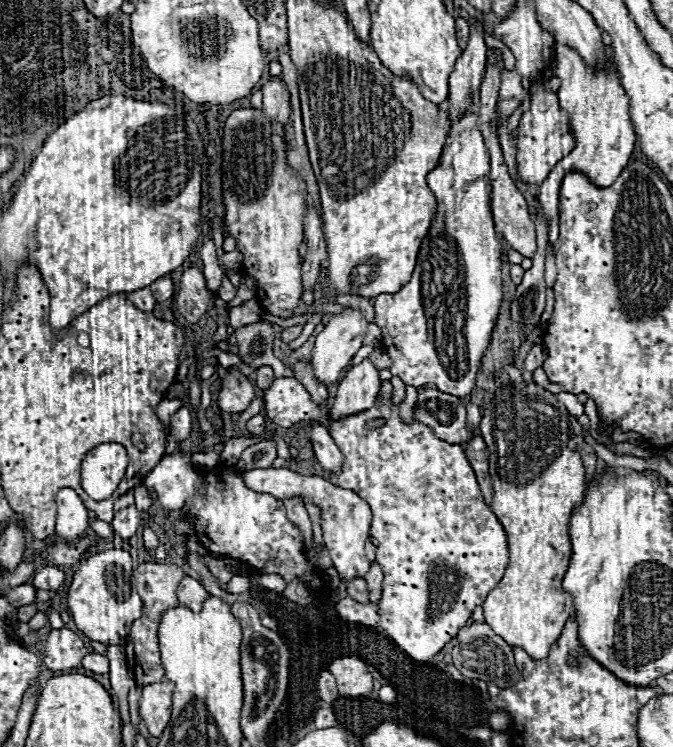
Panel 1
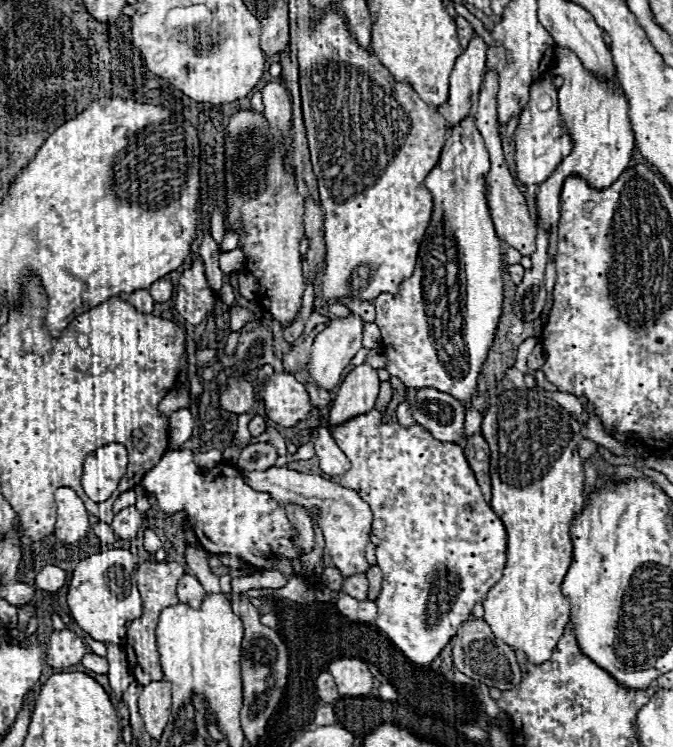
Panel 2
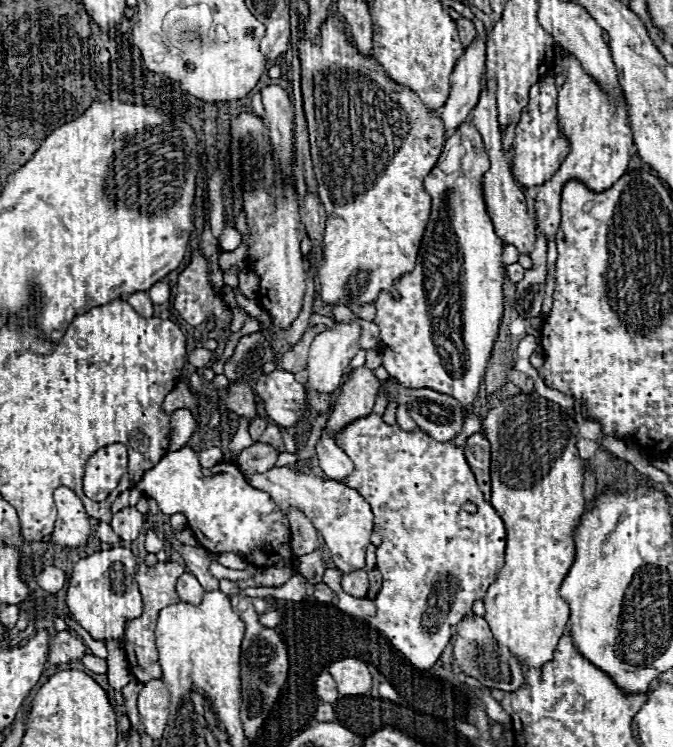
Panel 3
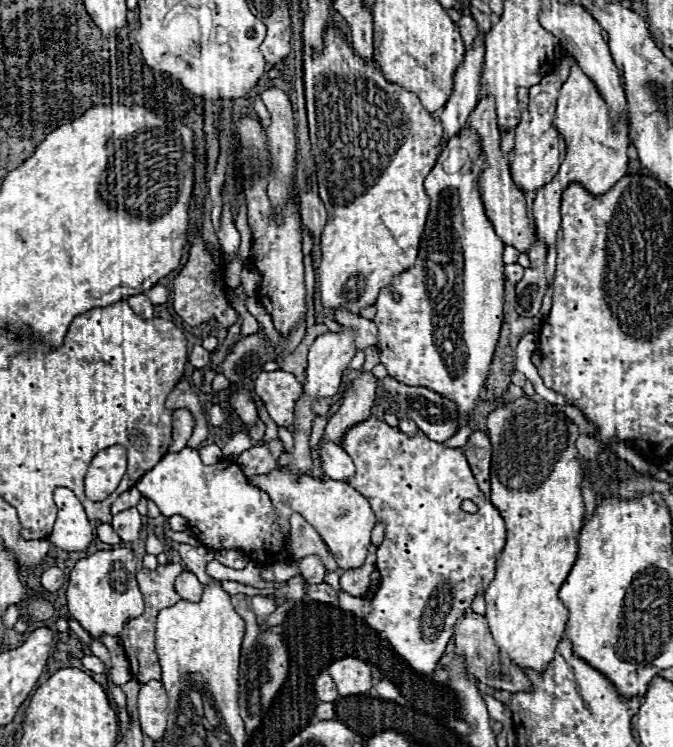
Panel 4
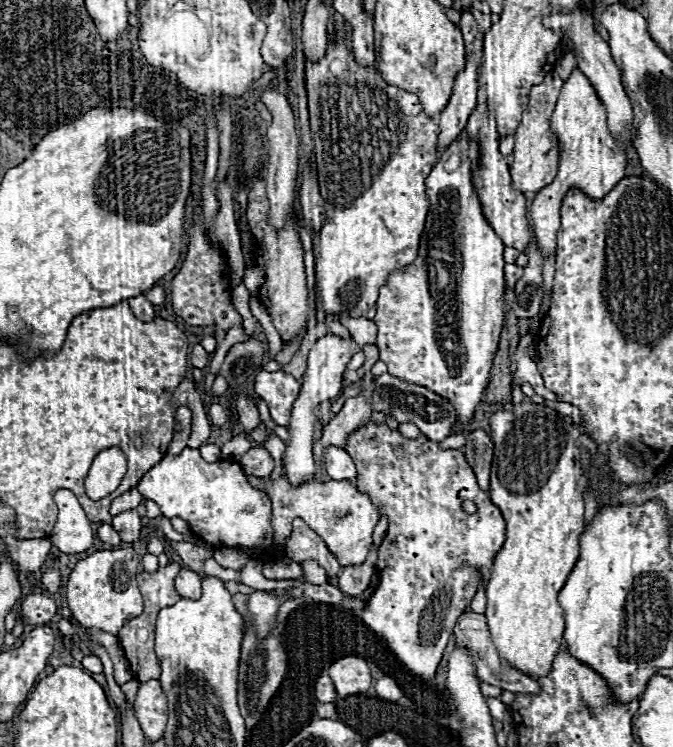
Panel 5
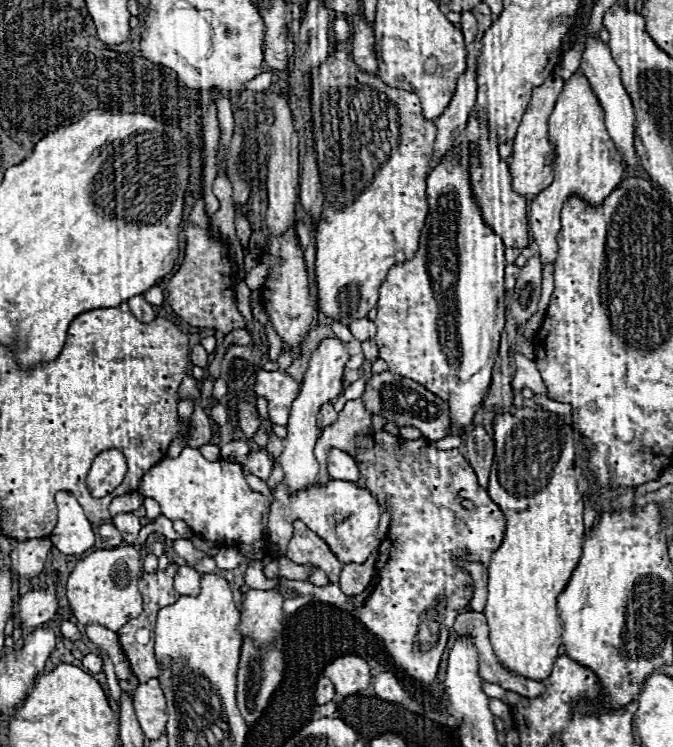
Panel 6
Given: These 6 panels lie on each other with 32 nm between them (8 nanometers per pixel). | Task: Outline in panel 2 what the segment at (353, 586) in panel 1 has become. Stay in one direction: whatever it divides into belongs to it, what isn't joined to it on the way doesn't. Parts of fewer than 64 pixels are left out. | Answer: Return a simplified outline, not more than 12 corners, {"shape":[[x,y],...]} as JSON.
{"shape":[[366,574],[346,576],[344,592],[366,600]]}

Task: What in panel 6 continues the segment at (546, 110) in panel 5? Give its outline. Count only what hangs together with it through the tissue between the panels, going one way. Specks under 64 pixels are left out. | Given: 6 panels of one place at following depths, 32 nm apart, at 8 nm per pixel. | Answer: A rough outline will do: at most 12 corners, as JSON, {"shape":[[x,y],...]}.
{"shape":[[552,74],[532,92],[514,138],[512,188],[536,196],[554,180]]}

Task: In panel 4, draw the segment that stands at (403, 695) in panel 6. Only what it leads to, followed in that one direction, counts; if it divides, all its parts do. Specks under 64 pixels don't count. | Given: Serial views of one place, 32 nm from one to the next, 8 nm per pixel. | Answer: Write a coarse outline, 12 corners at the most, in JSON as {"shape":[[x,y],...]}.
{"shape":[[388,678],[380,680],[376,690],[384,700],[396,700],[400,690]]}

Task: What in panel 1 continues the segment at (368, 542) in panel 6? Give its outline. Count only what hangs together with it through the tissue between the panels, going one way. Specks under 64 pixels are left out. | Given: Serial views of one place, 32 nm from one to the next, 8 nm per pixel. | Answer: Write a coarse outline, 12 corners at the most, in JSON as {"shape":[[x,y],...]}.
{"shape":[[288,468],[242,474],[276,500],[320,508],[324,542],[342,580],[370,562],[370,506],[352,490]]}

